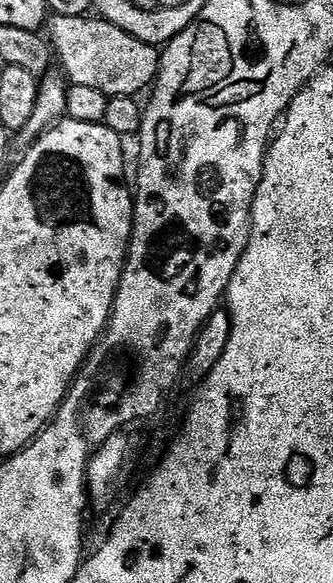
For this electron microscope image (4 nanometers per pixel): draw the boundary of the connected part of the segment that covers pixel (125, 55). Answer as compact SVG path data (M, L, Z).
M53 16L47 24L47 40L52 47L52 55L56 63L61 63L60 71L69 84L92 86L94 90L103 90L110 98L114 96L136 97L150 87L157 79L157 71L161 65L161 52L154 45L143 42L115 26L111 22L88 16Z

